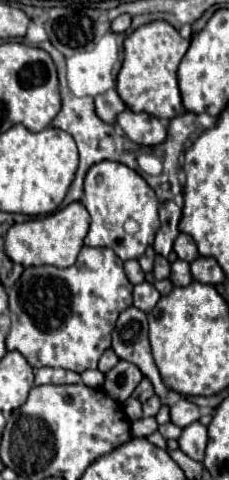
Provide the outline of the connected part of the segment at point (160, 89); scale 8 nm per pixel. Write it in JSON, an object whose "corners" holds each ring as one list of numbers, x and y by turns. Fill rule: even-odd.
{"corners":[[151,21,129,33,123,41,123,65,117,75,117,91,125,105,133,111,145,111,159,119,181,115,183,103,177,85,177,67,189,47,179,31,167,21]]}

